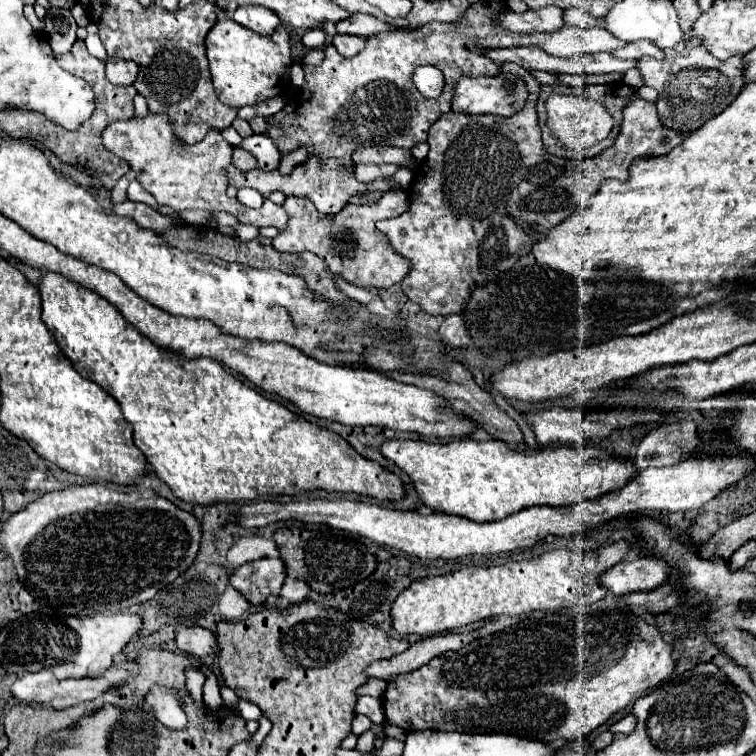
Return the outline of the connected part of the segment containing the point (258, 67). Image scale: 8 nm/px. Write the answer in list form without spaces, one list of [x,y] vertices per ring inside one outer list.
[[[218,10],[216,24],[206,34],[206,56],[220,102],[232,108],[242,108],[282,94],[290,82],[288,74],[292,66],[288,40],[290,38],[284,26],[278,26],[272,36],[258,36]]]

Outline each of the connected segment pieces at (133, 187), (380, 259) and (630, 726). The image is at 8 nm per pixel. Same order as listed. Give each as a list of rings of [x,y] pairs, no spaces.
[[[136,178],[130,180],[128,198],[130,198],[130,200],[136,200],[136,202],[144,202],[144,204],[148,204],[148,206],[152,206],[152,208],[158,208],[158,202],[154,200],[154,196],[152,196],[150,192],[146,192]]]
[[[384,192],[384,196],[372,204],[372,206],[358,206],[358,204],[346,204],[342,212],[336,216],[322,216],[316,212],[314,204],[308,198],[302,196],[288,196],[284,202],[284,210],[288,214],[288,226],[284,232],[280,232],[272,244],[276,250],[288,250],[288,252],[312,252],[326,260],[330,272],[334,276],[340,276],[342,280],[362,286],[362,288],[390,288],[410,272],[410,266],[402,256],[390,248],[390,242],[386,242],[386,236],[382,236],[376,228],[376,220],[382,220],[386,216],[400,216],[410,206],[406,192]]]
[[[628,714],[628,716],[624,716],[620,722],[612,724],[612,726],[610,726],[610,732],[612,732],[612,734],[630,734],[634,728],[636,728],[636,716],[634,716],[634,714]]]

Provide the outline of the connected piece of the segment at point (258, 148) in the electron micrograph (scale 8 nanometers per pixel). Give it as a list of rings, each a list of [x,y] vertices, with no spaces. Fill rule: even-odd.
[[[254,134],[250,138],[246,138],[240,148],[248,150],[256,162],[258,162],[258,168],[260,170],[276,170],[278,168],[278,162],[280,162],[280,154],[278,154],[278,148],[276,144],[264,136],[264,134]]]

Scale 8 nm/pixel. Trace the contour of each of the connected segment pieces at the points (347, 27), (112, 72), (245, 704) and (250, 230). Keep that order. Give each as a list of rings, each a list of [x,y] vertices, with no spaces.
[[[350,14],[348,18],[338,22],[338,34],[354,34],[354,36],[374,36],[384,30],[396,30],[396,26],[390,26],[374,16],[366,14]]]
[[[106,58],[106,78],[116,86],[134,84],[138,74],[138,64],[124,58]]]
[[[240,698],[240,700],[238,700],[236,710],[238,710],[238,714],[240,714],[244,720],[258,720],[258,718],[262,716],[260,708],[258,708],[258,706],[254,706],[254,702],[244,700],[244,698]]]
[[[238,224],[238,226],[234,226],[234,230],[236,230],[238,238],[240,238],[240,240],[244,240],[244,242],[254,240],[254,238],[258,236],[258,228],[254,228],[254,226],[244,226],[244,224]]]

